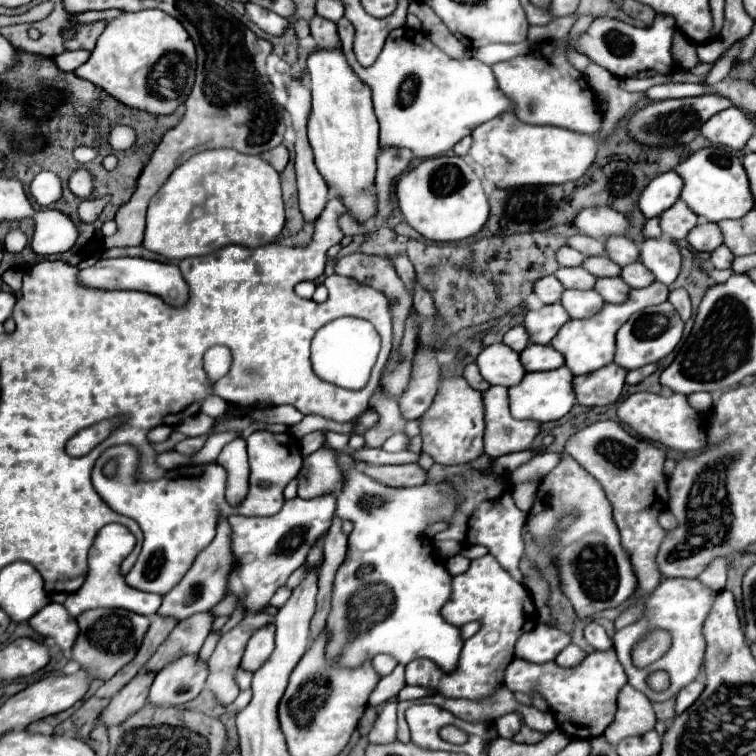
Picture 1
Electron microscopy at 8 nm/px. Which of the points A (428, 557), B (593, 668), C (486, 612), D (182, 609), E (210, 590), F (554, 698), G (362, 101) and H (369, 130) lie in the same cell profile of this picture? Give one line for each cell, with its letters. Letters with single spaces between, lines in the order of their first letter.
A
B F
C
D E
G H

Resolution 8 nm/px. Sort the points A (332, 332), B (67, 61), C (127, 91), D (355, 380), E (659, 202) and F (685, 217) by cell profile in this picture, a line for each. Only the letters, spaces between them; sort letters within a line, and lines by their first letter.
A D
B
C
E
F

